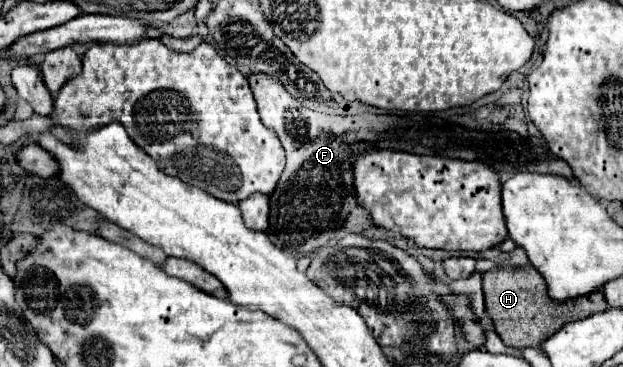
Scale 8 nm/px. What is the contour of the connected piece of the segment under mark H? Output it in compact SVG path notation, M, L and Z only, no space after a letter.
M531 264L523 268L511 268L511 266L491 268L489 272L483 274L483 292L485 292L485 310L493 320L495 332L507 346L515 348L537 348L543 340L553 336L563 324L587 318L603 310L603 300L601 304L595 304L593 294L577 298L575 310L573 300L569 302L551 300L543 276Z

